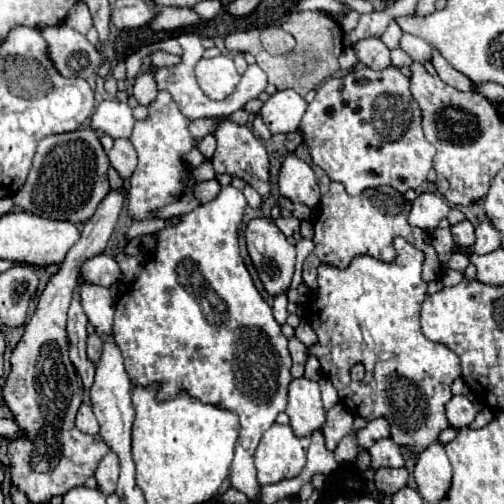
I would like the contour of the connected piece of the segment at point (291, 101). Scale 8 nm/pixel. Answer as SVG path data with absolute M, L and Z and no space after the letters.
M276 91L262 105L260 117L268 125L270 133L290 133L300 127L306 107L306 101L296 91Z

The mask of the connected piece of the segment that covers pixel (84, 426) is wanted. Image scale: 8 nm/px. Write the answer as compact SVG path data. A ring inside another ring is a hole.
M84 403L84 405L78 409L76 427L78 427L82 433L98 433L98 421L96 421L90 405Z

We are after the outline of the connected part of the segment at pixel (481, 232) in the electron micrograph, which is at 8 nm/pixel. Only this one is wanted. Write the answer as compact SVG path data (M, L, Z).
M482 223L476 227L476 241L474 245L466 247L464 255L486 255L500 247L500 233L492 227L492 223Z

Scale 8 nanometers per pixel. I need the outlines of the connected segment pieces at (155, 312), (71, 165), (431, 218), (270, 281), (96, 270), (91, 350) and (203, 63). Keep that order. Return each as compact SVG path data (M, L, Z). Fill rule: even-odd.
M228 185L222 187L218 197L210 203L178 215L174 225L162 227L154 233L156 247L146 259L140 277L132 283L132 291L116 301L114 341L122 351L126 373L134 385L160 381L160 399L172 399L180 389L186 389L192 397L204 403L214 403L240 415L242 427L230 471L230 487L258 501L258 489L262 487L256 479L254 453L264 431L276 421L278 413L286 409L286 393L292 381L292 359L286 347L288 339L280 333L280 325L272 317L272 307L258 293L240 257L238 231L244 219L244 207L246 199L242 191Z
M94 129L50 135L38 143L30 175L12 199L18 207L38 217L82 223L94 215L96 207L110 191L108 167L110 161Z
M422 193L418 199L412 203L412 211L408 215L408 223L412 227L420 227L426 231L434 231L450 211L450 205L446 205L438 195L434 193Z
M252 219L246 227L246 245L248 245L248 253L252 257L252 263L264 283L264 289L272 297L282 291L288 291L292 275L294 275L296 251L294 251L294 245L286 241L284 233L276 225L272 225L268 219Z
M96 255L90 261L82 263L82 269L78 273L78 283L90 281L90 285L110 287L120 279L120 267L110 255Z
M92 333L88 337L88 357L96 365L100 355L102 355L102 337L98 337L98 333Z
M230 55L200 59L196 65L196 79L200 89L214 101L226 99L240 81Z

